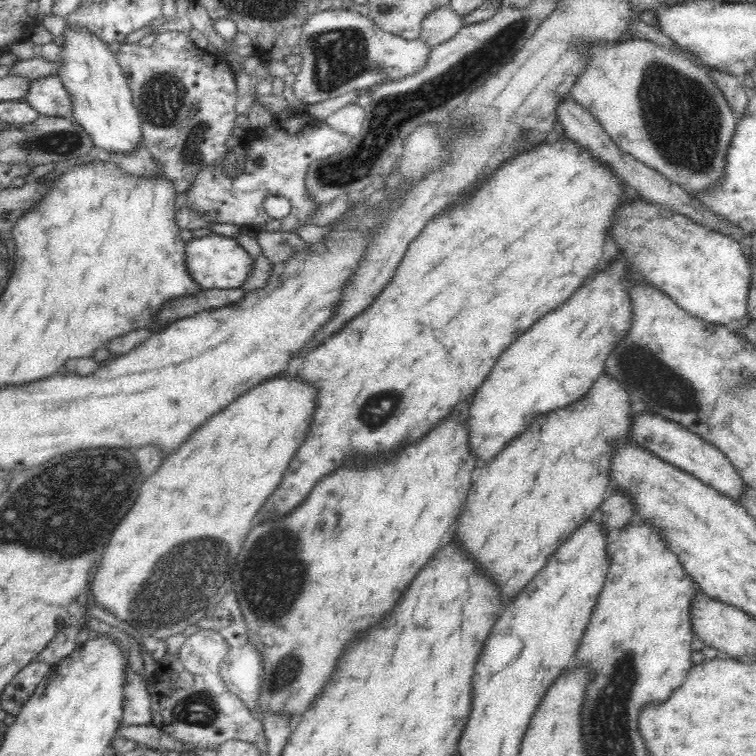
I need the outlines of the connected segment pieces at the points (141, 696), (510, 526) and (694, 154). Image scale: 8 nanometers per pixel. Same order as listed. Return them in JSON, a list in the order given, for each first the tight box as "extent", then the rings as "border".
[{"extent":[121,669,152,727],"border":[[[127,669],[124,711],[121,724],[124,727],[151,723],[152,699],[146,690],[146,678],[143,679]]]},{"extent":[456,372,632,598],"border":[[[604,372],[596,377],[584,396],[564,408],[536,416],[518,436],[504,443],[492,460],[480,460],[472,474],[472,490],[460,514],[456,534],[478,564],[482,564],[484,572],[500,584],[502,596],[514,598],[570,533],[604,502],[612,486],[610,466],[615,456],[614,444],[631,439],[632,403],[626,385]]]},{"extent":[569,37,737,195],"border":[[[631,37],[627,40],[615,40],[604,43],[592,43],[585,48],[585,67],[581,73],[575,78],[572,83],[572,88],[569,93],[582,105],[593,117],[600,123],[602,130],[610,135],[610,138],[619,146],[619,149],[626,155],[632,156],[646,166],[653,168],[660,174],[666,176],[671,182],[682,186],[690,195],[692,191],[700,192],[704,188],[714,186],[720,180],[724,157],[728,150],[728,143],[731,139],[734,127],[737,123],[737,116],[734,109],[730,107],[730,103],[726,100],[724,93],[720,91],[720,87],[716,85],[716,81],[712,79],[712,75],[708,73],[706,67],[702,67],[700,63],[694,63],[694,59],[690,59],[688,55],[684,55],[684,51],[676,51],[672,47],[663,47],[651,40],[640,40],[636,37]]]}]

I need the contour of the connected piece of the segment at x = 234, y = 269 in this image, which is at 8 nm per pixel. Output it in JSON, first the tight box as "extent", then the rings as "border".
{"extent":[185,233,252,289],"border":[[[212,233],[185,243],[185,267],[189,277],[202,289],[238,288],[246,278],[252,257],[239,246],[235,237]]]}

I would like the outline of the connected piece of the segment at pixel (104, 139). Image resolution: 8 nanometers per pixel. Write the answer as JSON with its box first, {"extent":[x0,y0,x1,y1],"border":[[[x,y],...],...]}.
{"extent":[57,24,142,152],"border":[[[74,24],[66,25],[63,34],[64,42],[60,46],[61,65],[57,70],[62,86],[68,93],[71,106],[71,119],[79,124],[93,140],[96,148],[104,148],[107,152],[110,150],[126,152],[136,146],[136,142],[142,140],[141,122],[138,118],[136,108],[134,108],[131,88],[127,83],[126,75],[122,71],[115,53],[110,49],[110,45],[100,39],[96,33],[92,33],[88,27]]]}

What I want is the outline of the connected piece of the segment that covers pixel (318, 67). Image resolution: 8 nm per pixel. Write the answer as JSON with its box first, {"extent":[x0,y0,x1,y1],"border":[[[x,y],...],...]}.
{"extent":[293,9,430,106],"border":[[[328,9],[310,15],[301,26],[298,46],[301,70],[295,76],[293,90],[305,106],[352,90],[368,92],[375,85],[418,72],[430,50],[422,39],[404,40],[384,32],[353,9]]]}

